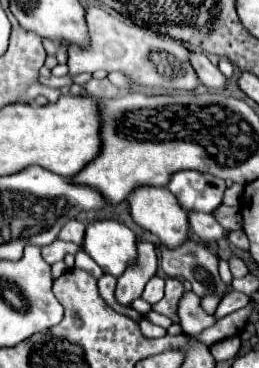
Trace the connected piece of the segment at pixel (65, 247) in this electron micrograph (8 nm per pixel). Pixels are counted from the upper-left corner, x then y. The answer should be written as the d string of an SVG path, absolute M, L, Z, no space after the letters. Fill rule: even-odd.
M54 240L52 244L48 244L48 246L42 248L42 258L48 264L54 264L54 262L62 260L66 254L76 254L76 252L78 252L78 246L76 244L64 242L64 240Z

